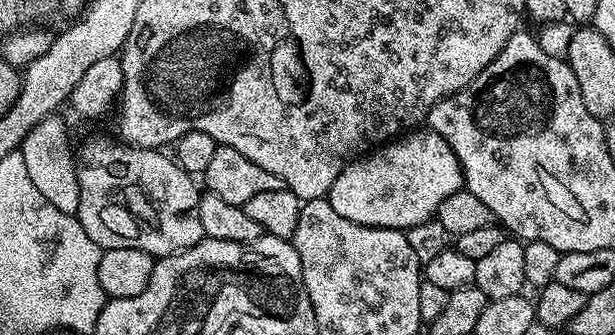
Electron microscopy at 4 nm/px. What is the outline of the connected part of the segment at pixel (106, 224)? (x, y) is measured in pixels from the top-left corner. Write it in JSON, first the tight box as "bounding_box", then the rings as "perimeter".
{"bounding_box":[75,142,204,259],"perimeter":[[[96,142],[93,146],[82,147],[80,156],[78,152],[76,176],[80,199],[75,215],[82,228],[86,228],[86,236],[90,236],[90,240],[94,240],[94,244],[104,250],[142,248],[142,252],[155,259],[176,254],[179,250],[198,244],[204,237],[202,223],[198,221],[201,191],[196,190],[195,184],[192,183],[195,182],[193,175],[185,172],[169,155],[167,158],[160,150],[143,150],[140,146],[116,142]]]}

